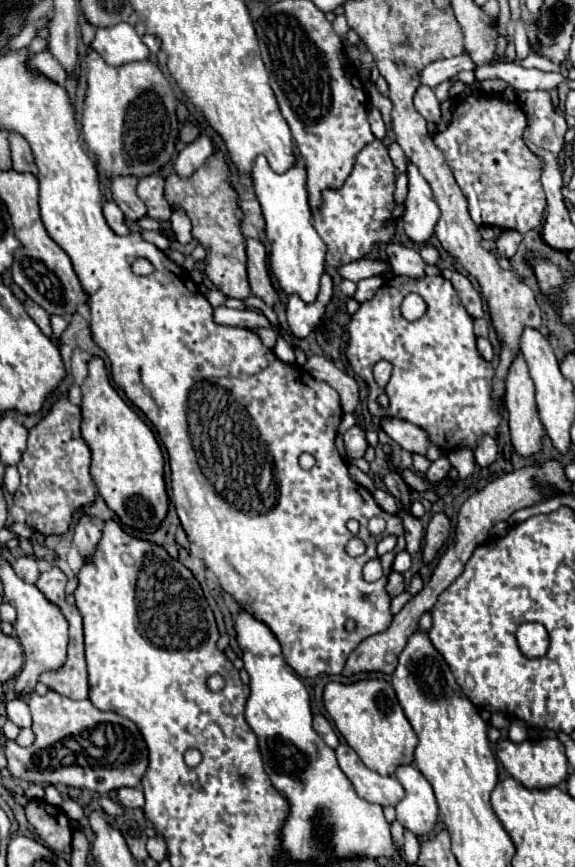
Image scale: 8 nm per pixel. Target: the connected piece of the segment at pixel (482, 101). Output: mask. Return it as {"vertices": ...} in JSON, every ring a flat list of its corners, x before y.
{"vertices":[[471,95,457,101,449,129,433,137,469,201,471,219,479,227,491,225,527,233,541,221,547,205,539,181,541,161,523,141,525,127,527,119,519,109,519,103,507,103,495,95]]}

